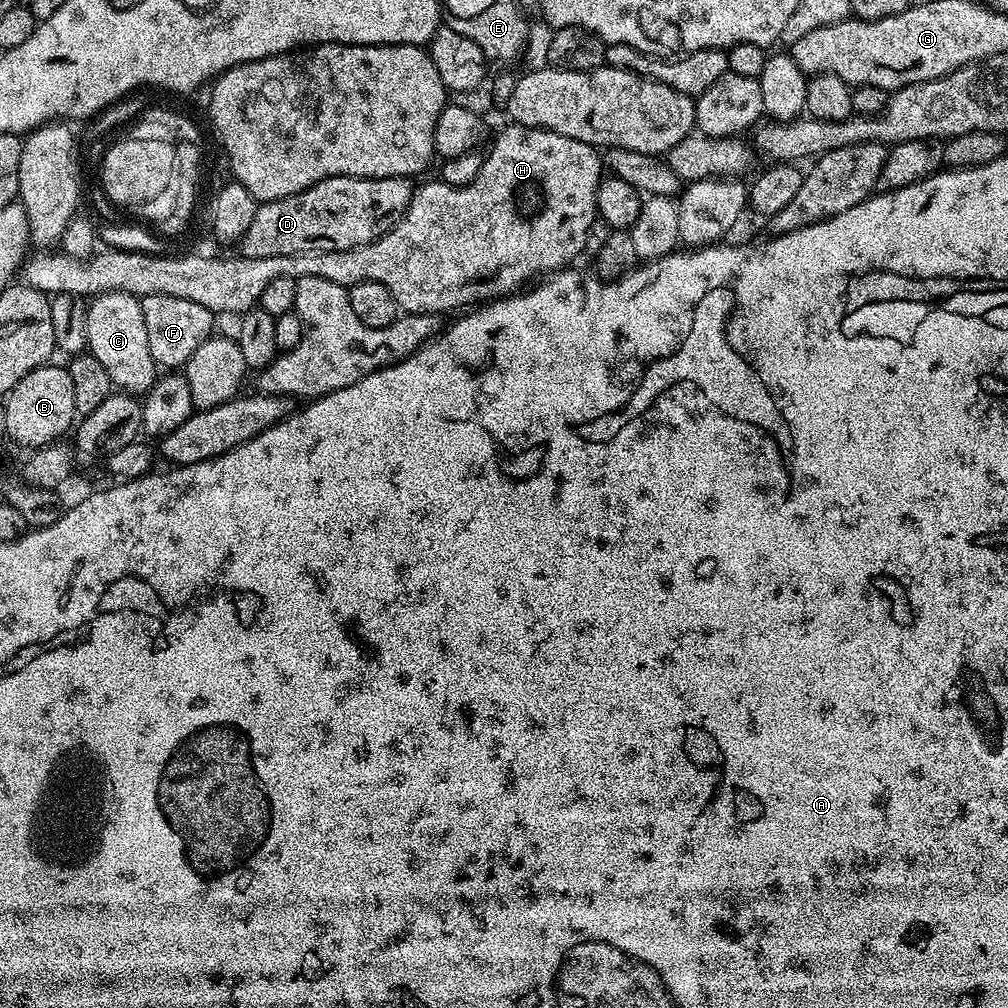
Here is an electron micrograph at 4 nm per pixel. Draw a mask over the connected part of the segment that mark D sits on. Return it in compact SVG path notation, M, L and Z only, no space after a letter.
M402 176L373 180L326 178L305 192L261 203L254 222L238 242L239 251L250 258L270 258L297 252L350 250L369 244L400 221L400 215L410 206L413 191L413 181Z

